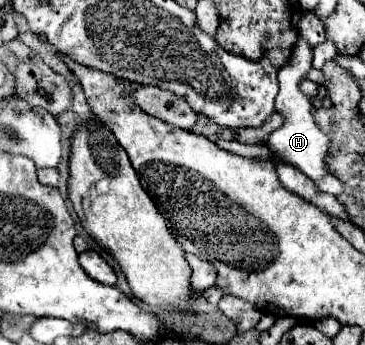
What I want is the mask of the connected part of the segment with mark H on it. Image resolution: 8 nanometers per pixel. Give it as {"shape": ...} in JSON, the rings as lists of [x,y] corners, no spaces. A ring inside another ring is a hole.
{"shape":[[[299,37],[291,61],[279,69],[279,93],[275,97],[275,111],[283,115],[283,125],[275,129],[269,135],[267,147],[275,157],[291,163],[299,171],[303,171],[309,179],[319,181],[323,175],[327,175],[325,167],[325,155],[329,151],[329,139],[327,135],[313,123],[313,105],[311,101],[299,91],[299,83],[305,79],[305,73],[311,69],[311,57],[313,57],[313,47],[307,43],[307,39]]]}

